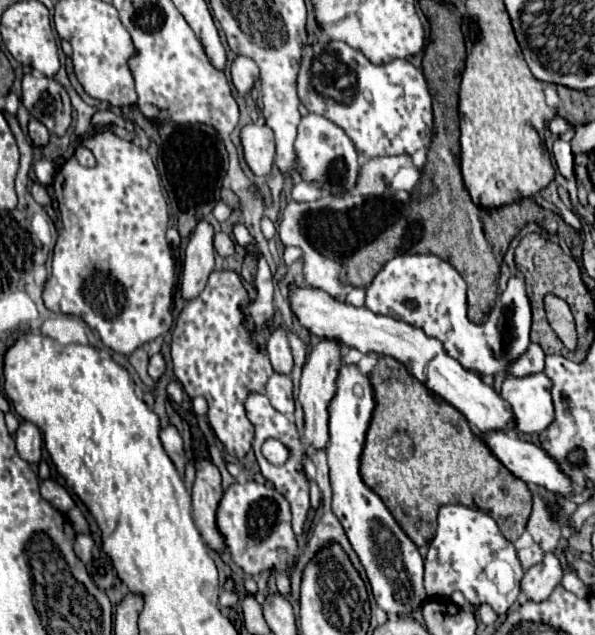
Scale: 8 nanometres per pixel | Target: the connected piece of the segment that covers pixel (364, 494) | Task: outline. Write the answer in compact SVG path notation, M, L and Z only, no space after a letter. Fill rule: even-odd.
M342 363L336 377L336 393L328 405L330 443L326 447L326 455L332 485L332 513L340 519L354 551L358 553L366 569L376 603L390 617L412 615L414 607L422 607L422 603L426 601L426 591L422 585L422 557L418 553L418 547L412 543L412 539L408 539L392 513L386 509L384 501L362 481L360 475L360 455L374 407L376 401L370 375L362 373L354 363Z

